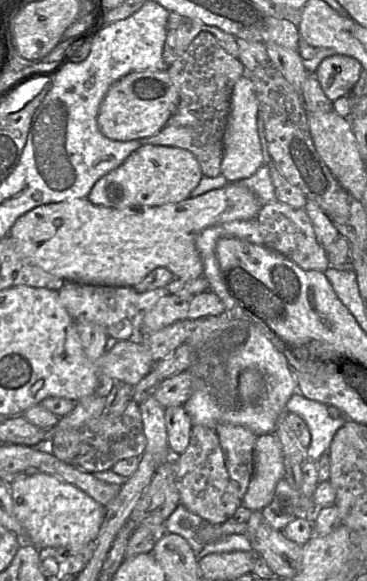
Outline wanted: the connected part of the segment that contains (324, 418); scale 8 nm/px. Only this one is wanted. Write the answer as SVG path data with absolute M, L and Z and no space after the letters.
M297 391L286 404L286 412L299 415L307 424L311 442L306 456L315 462L328 452L337 430L350 420L344 414L332 417L328 408L328 405L308 399Z

